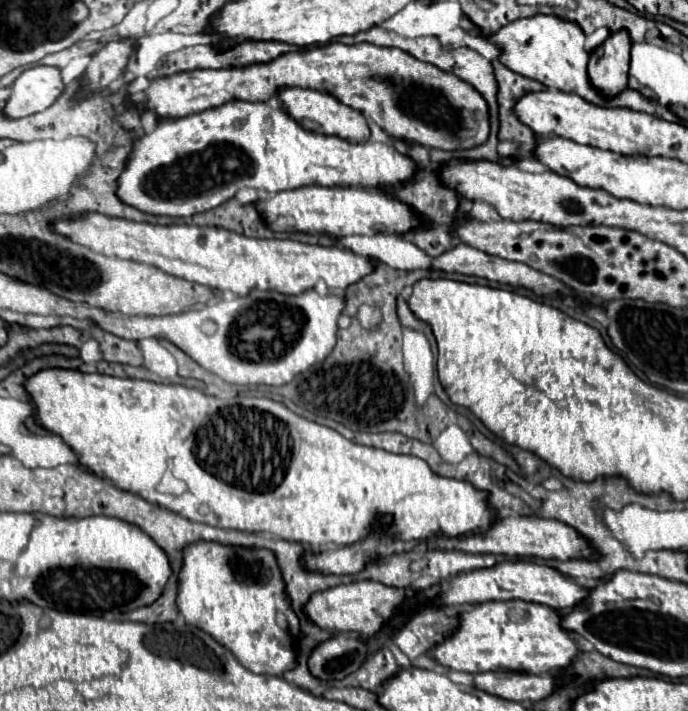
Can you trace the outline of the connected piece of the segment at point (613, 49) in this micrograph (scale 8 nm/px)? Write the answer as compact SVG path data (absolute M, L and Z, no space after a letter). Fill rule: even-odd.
M626 31L612 33L590 53L588 77L592 87L606 99L620 95L628 83L630 37Z

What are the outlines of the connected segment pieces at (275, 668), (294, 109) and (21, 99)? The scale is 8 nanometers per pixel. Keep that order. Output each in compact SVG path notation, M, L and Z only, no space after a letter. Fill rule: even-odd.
M192 543L184 549L184 567L180 571L180 591L178 591L178 611L188 625L194 625L218 643L234 653L234 657L254 673L282 675L284 671L296 665L294 657L294 639L300 635L300 621L290 609L290 601L284 595L284 581L276 565L276 557L268 549L246 549L246 547L228 547L220 543ZM282 611L288 619L288 627L276 623L276 613Z
M284 87L278 91L278 101L296 123L302 123L302 127L306 127L306 131L314 131L314 133L322 133L322 135L336 135L336 137L342 137L352 143L360 143L370 135L364 115L360 111L340 103L338 99L334 99L328 93L314 91L314 89L300 89L300 87Z
M30 67L10 85L10 97L2 113L8 119L22 119L44 111L58 99L62 89L64 85L56 67Z

